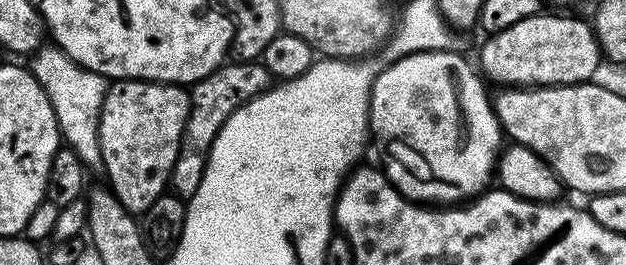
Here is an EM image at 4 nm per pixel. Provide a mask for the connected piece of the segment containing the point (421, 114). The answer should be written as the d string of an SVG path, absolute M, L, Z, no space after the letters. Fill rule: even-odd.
M442 49L441 51L425 51L424 53L411 53L407 57L400 57L392 60L392 64L384 73L380 72L376 76L375 84L371 86L371 112L369 114L369 129L377 140L383 144L383 149L387 152L387 165L385 164L385 172L391 179L391 184L403 194L404 197L416 203L433 203L431 201L437 199L443 200L443 203L459 203L464 199L474 198L476 195L482 194L488 188L487 180L493 177L497 169L497 158L500 156L501 148L499 144L505 141L505 134L500 126L498 117L495 116L492 98L487 97L487 93L483 90L484 78L459 54L459 51Z

